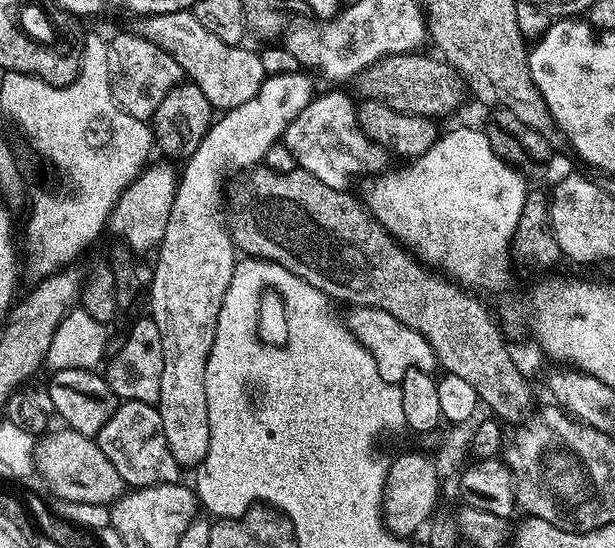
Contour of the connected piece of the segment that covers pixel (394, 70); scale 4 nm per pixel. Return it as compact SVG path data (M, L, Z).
M424 52L390 54L388 58L369 64L353 79L353 86L359 89L359 98L368 102L383 102L389 108L406 114L416 114L436 120L442 114L451 114L463 102L465 86L455 67L442 57L430 58Z

